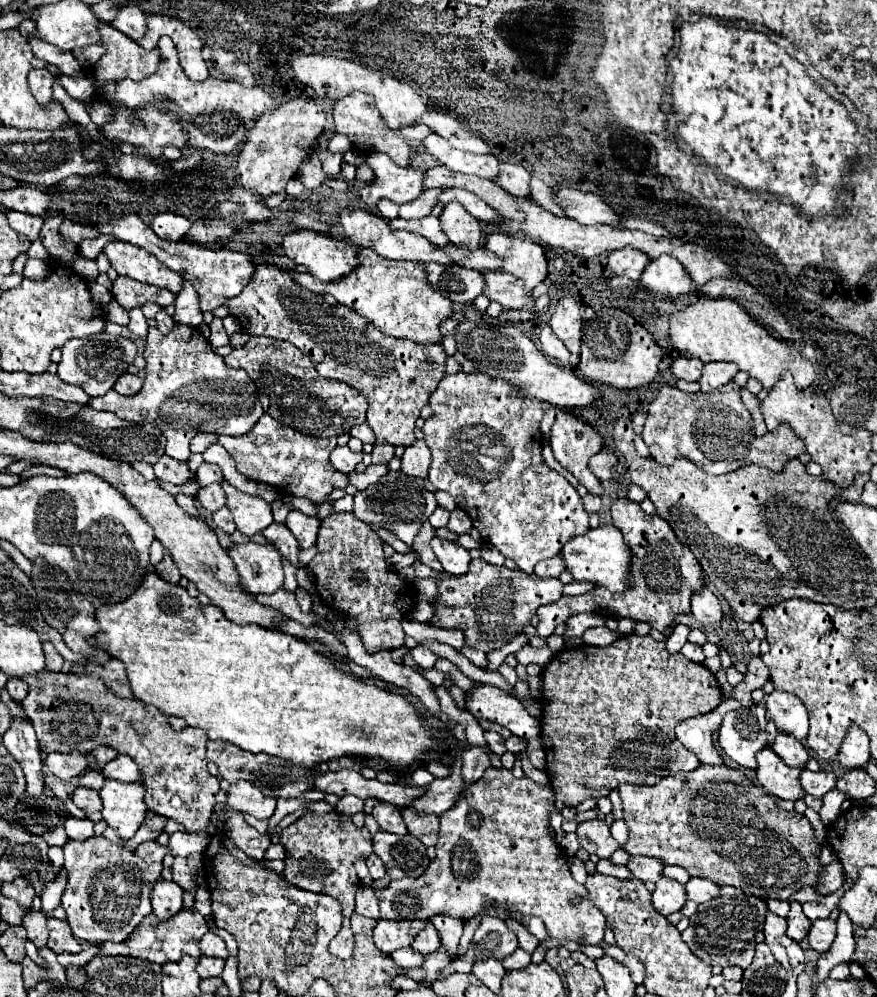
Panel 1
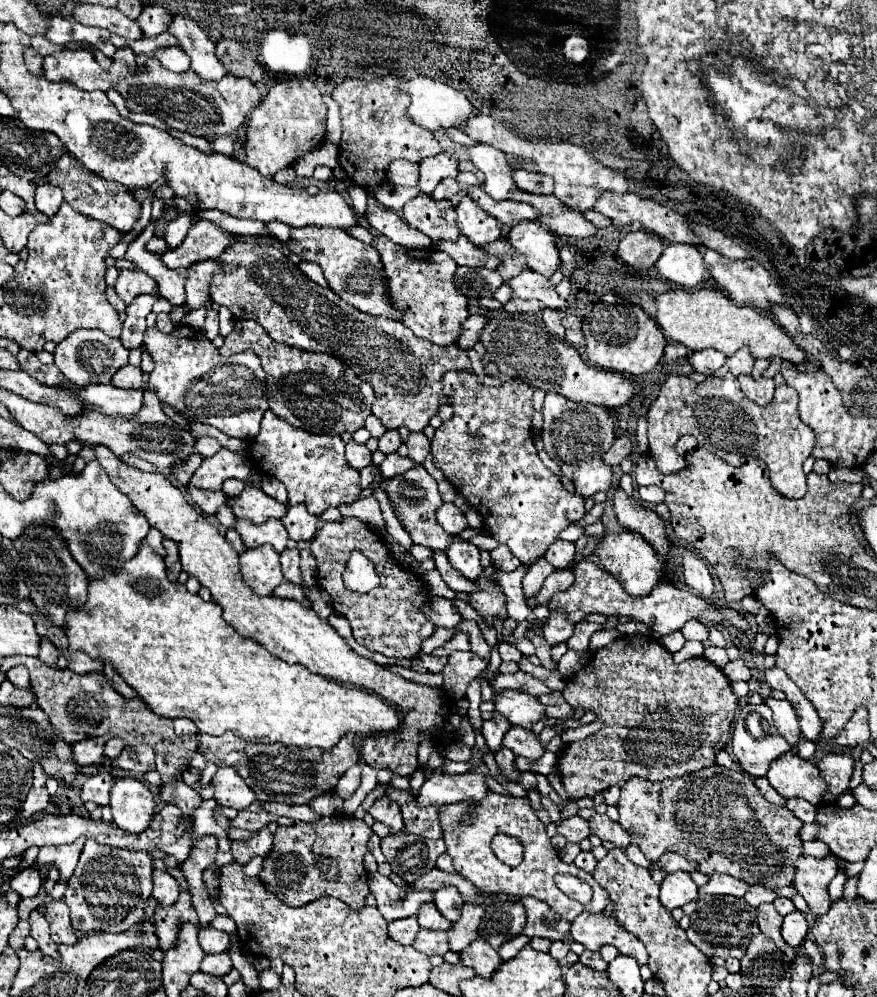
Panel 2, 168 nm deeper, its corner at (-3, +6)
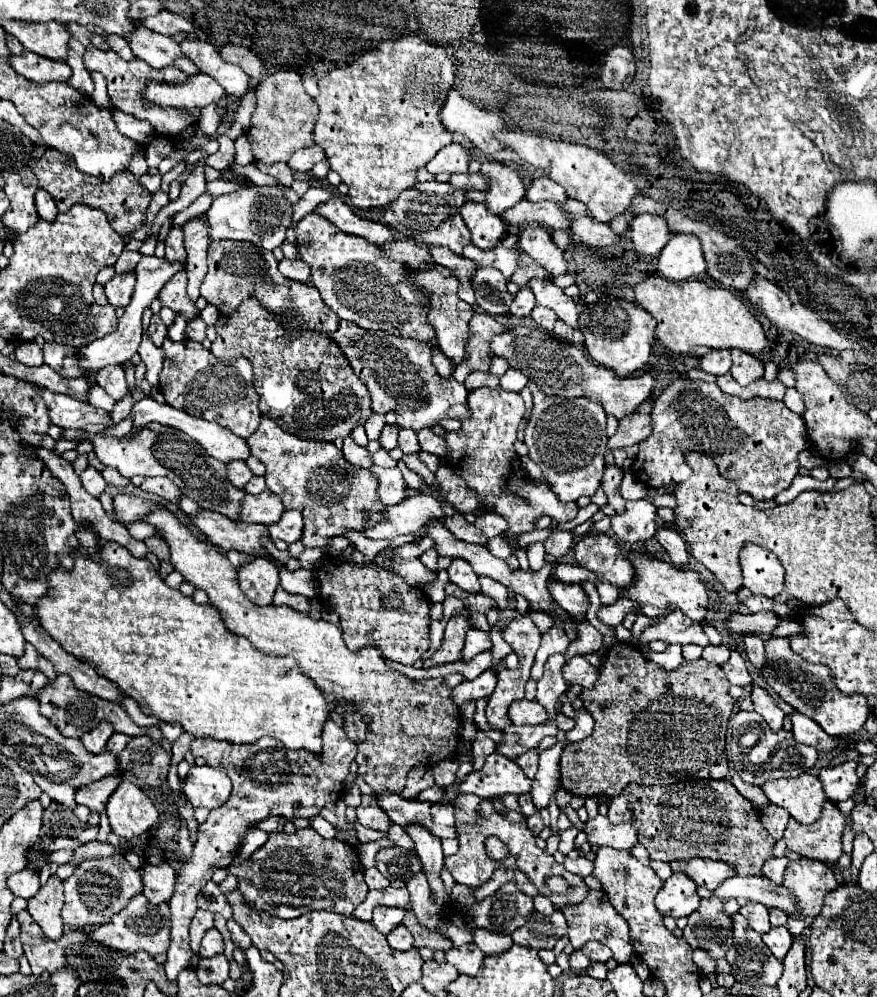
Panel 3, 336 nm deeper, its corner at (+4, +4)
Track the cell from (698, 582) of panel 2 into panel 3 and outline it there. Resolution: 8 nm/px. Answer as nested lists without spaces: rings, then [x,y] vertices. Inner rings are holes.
[[[659,526],[653,540],[657,540],[665,550],[667,554],[671,556],[673,564],[687,564],[689,556],[687,556],[687,550],[685,550],[685,542],[683,538],[677,534],[677,530],[671,530],[669,526]]]

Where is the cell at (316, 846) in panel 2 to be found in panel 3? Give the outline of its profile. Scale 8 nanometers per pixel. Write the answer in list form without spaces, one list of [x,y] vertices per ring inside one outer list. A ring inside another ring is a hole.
[[[313,828],[297,830],[295,834],[273,832],[265,846],[253,852],[251,858],[227,868],[227,874],[233,874],[239,880],[237,890],[245,898],[245,904],[285,920],[299,918],[309,910],[351,916],[369,892],[363,872],[365,868],[349,844],[341,840],[325,840]]]

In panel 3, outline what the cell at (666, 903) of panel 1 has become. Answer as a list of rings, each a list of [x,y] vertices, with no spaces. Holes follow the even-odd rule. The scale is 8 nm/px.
[[[673,874],[671,878],[665,880],[663,888],[659,890],[655,904],[663,916],[673,916],[673,918],[689,916],[699,906],[697,884],[685,874]]]

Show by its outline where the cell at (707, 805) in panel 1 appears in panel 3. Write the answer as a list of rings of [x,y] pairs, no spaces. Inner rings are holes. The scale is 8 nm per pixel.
[[[695,780],[677,782],[673,786],[639,786],[629,784],[619,796],[611,798],[607,818],[613,824],[631,822],[639,832],[639,842],[649,850],[653,860],[675,862],[689,858],[709,858],[729,862],[739,876],[761,876],[761,866],[773,856],[773,838],[767,834],[759,820],[759,812],[745,800],[729,780]]]

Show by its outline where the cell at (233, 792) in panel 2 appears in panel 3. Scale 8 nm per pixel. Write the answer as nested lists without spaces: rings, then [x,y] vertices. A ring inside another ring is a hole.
[[[211,766],[189,768],[189,772],[181,778],[181,786],[183,794],[195,808],[219,808],[231,794],[229,778],[221,770],[215,770]]]

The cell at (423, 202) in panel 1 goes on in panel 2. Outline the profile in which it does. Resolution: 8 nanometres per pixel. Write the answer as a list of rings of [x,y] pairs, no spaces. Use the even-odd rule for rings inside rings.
[[[458,174],[456,178],[446,178],[446,180],[442,180],[430,196],[432,196],[434,200],[452,198],[452,196],[454,196],[456,192],[460,192],[464,186],[468,186],[468,184],[466,184],[466,176],[464,176],[464,174]]]

